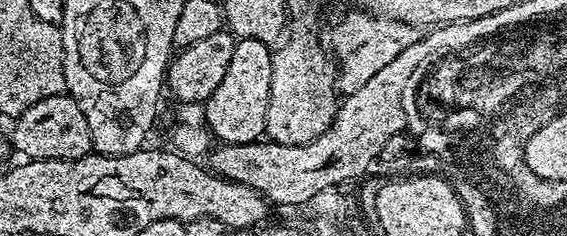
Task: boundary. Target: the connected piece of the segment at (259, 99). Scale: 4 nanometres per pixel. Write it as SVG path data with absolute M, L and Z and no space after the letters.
M251 38L235 41L232 64L228 64L228 72L224 72L224 80L220 80L216 92L212 92L212 96L204 103L204 125L219 143L239 146L259 141L266 134L273 59L274 55L267 43Z

